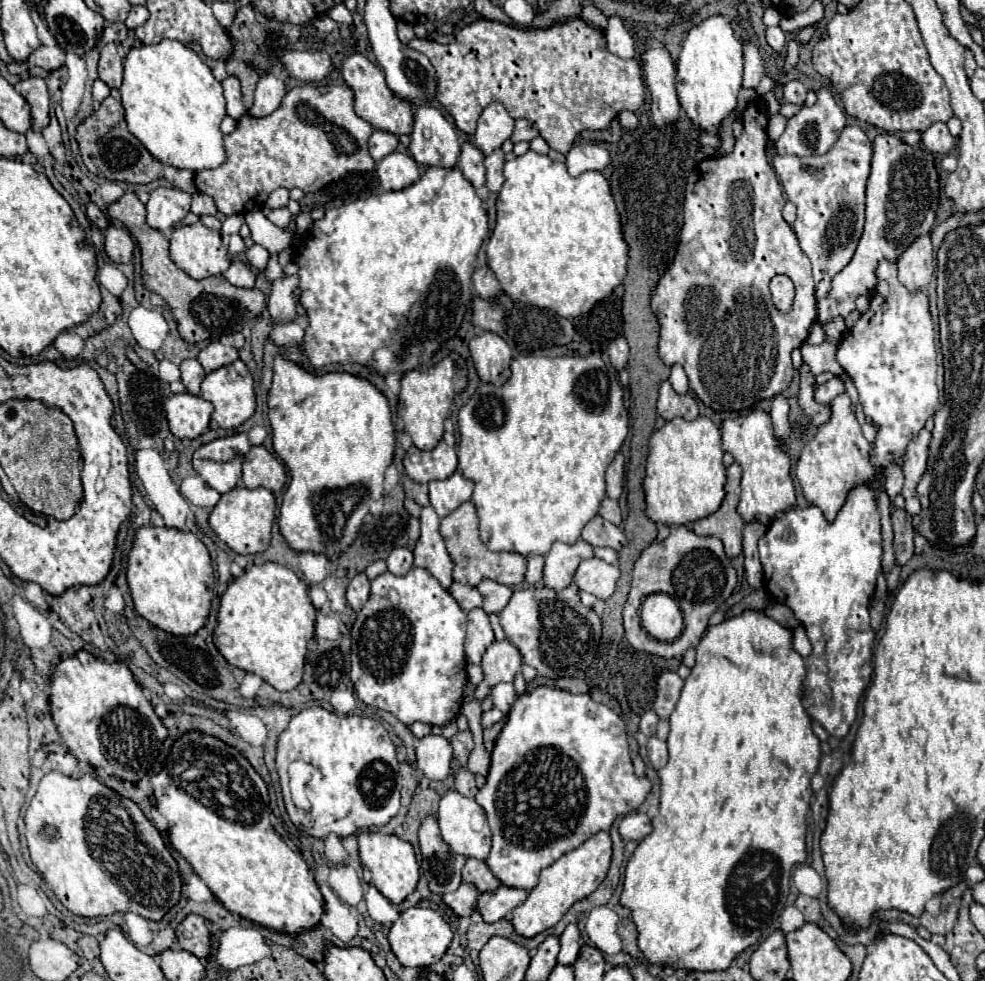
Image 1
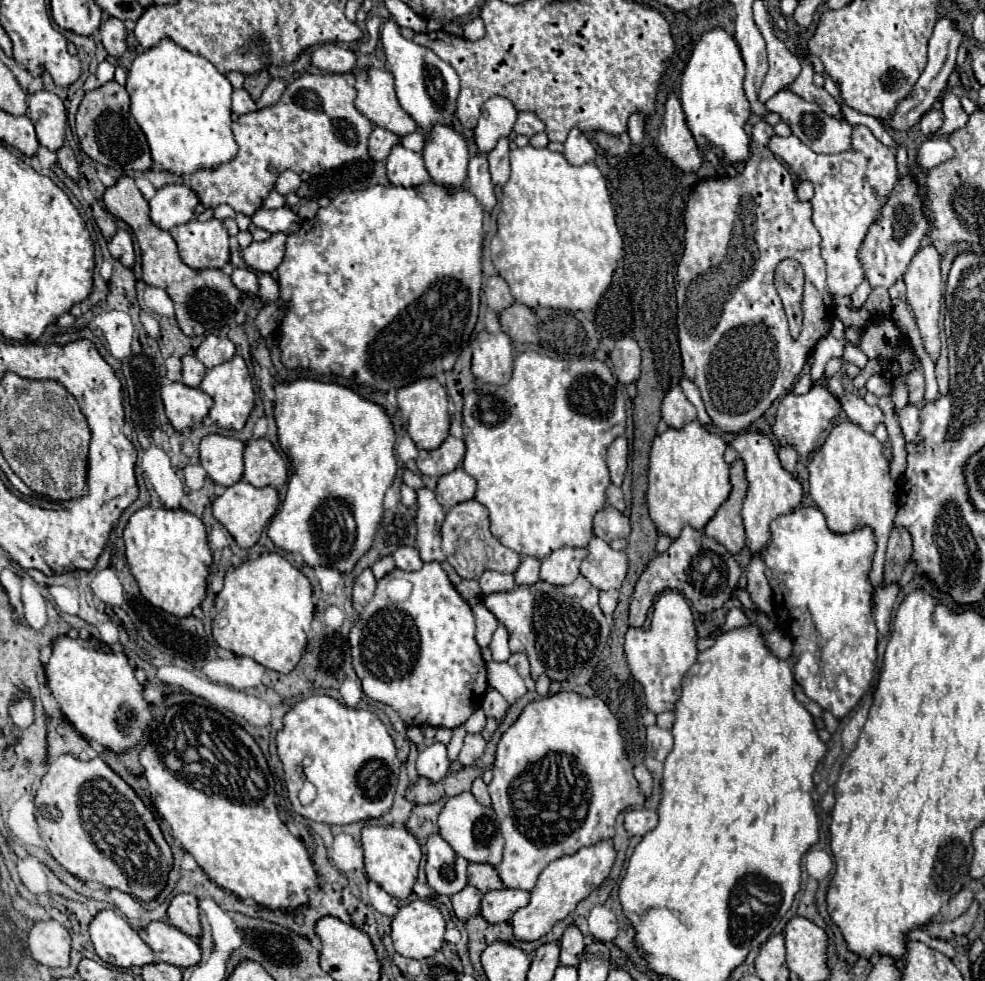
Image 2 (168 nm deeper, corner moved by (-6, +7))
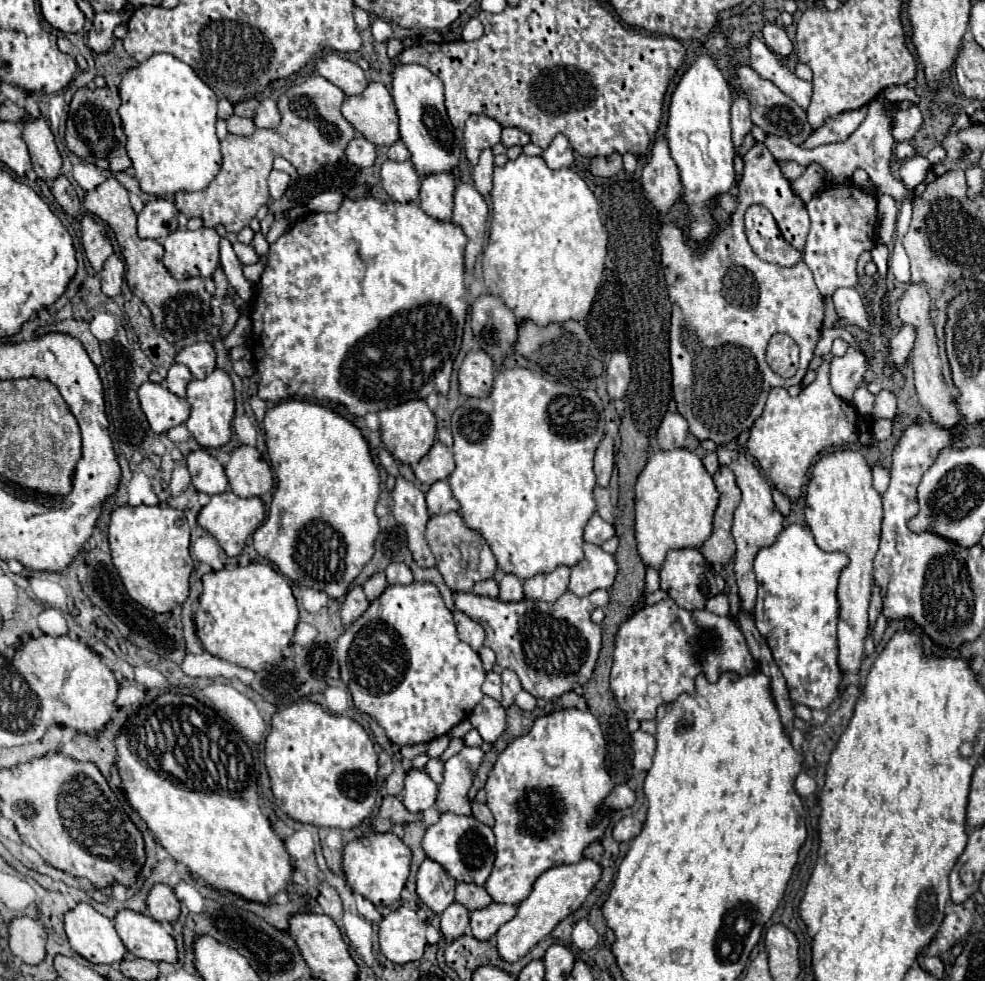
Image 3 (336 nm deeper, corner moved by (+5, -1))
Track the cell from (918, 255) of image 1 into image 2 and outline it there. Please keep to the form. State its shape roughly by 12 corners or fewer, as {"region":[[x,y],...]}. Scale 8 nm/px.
{"region":[[925,244],[905,272],[907,304],[933,362],[941,352],[941,256]]}

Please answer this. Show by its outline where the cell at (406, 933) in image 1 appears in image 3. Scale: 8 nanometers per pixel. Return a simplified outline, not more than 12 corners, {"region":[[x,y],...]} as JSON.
{"region":[[410,908],[380,922],[380,950],[394,964],[416,962],[426,924]]}

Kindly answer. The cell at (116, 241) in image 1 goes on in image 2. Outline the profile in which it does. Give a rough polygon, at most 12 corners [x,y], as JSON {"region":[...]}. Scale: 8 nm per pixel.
{"region":[[117,230],[109,252],[123,266],[135,262],[133,240],[127,230]]}

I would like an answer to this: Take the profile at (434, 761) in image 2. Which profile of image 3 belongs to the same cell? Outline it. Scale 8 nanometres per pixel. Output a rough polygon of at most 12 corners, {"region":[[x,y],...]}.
{"region":[[424,768],[406,772],[404,806],[424,812],[434,806],[438,786]]}

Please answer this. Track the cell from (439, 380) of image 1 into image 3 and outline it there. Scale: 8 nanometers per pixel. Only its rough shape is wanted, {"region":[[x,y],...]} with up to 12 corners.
{"region":[[426,400],[380,410],[382,442],[416,464],[436,440]]}

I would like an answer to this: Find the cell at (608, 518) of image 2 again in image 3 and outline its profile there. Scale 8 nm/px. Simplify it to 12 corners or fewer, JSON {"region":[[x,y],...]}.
{"region":[[594,514],[584,540],[602,544],[614,536],[614,526]]}

